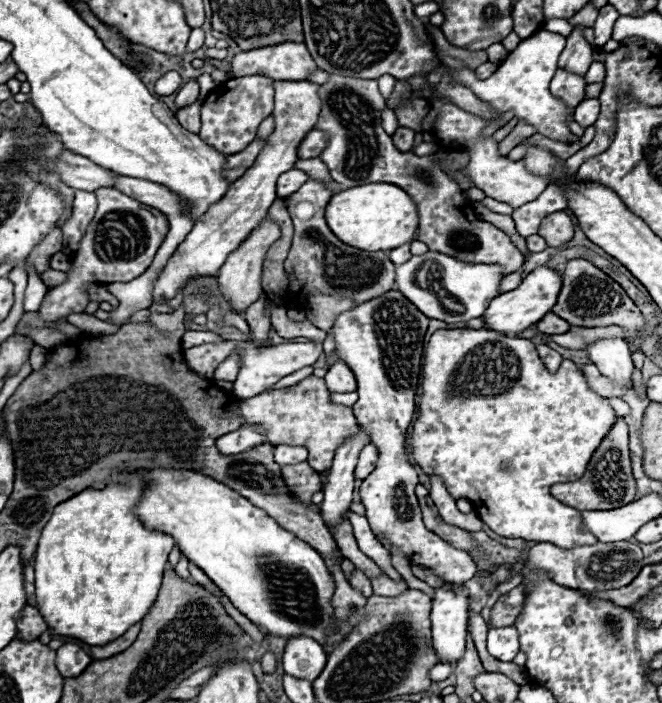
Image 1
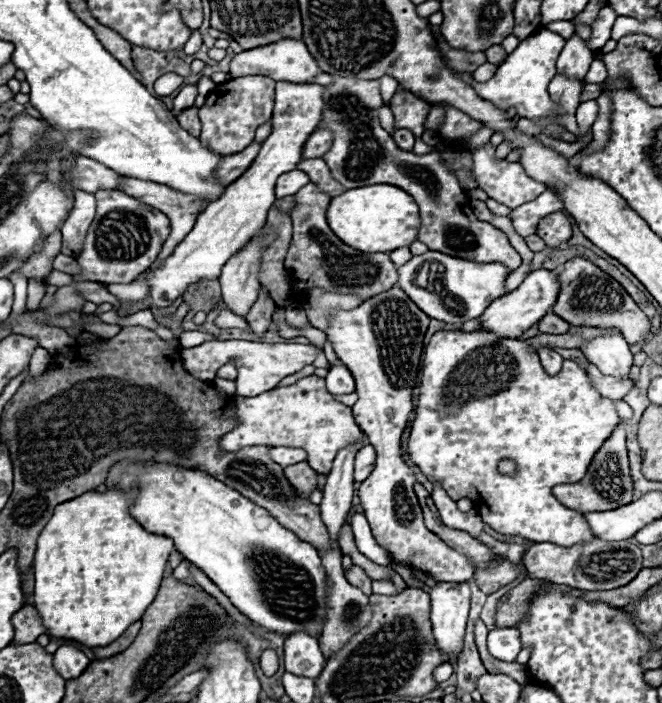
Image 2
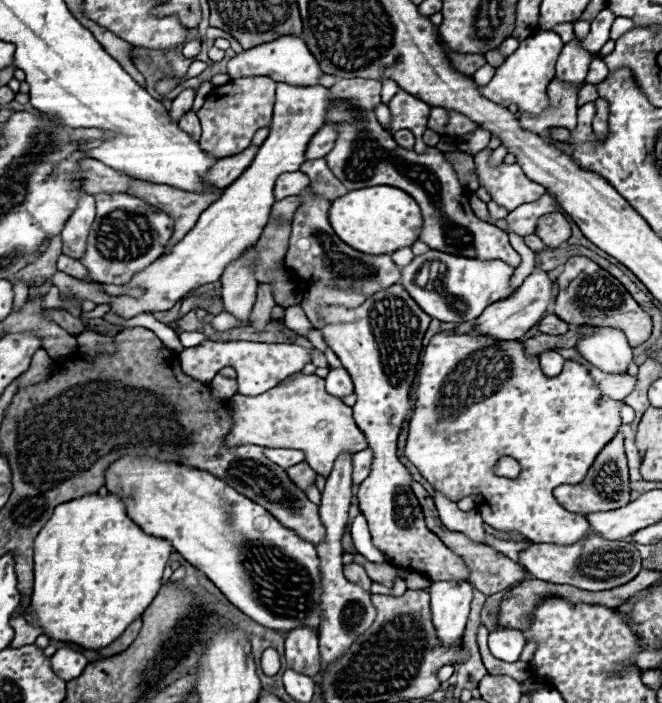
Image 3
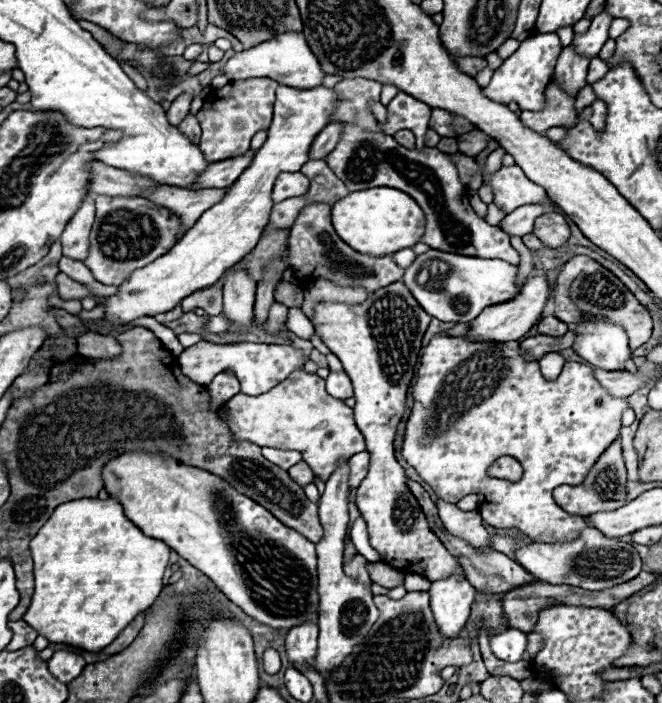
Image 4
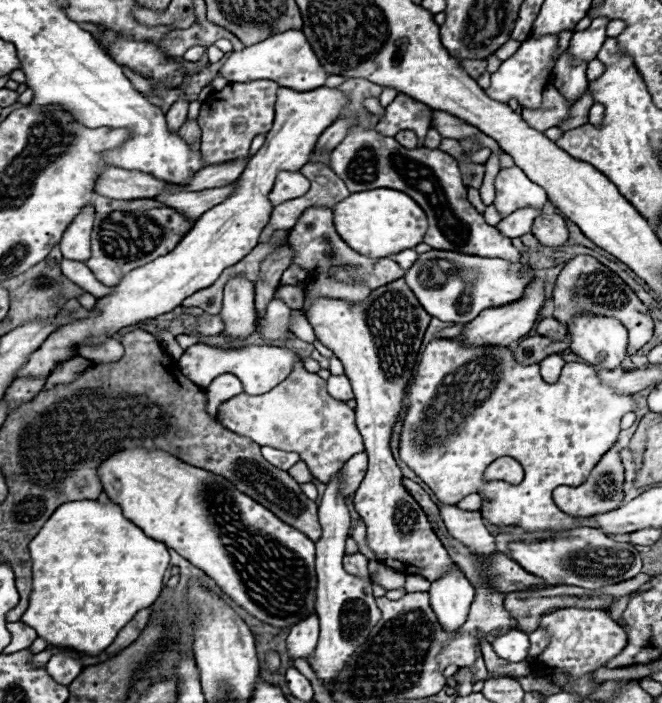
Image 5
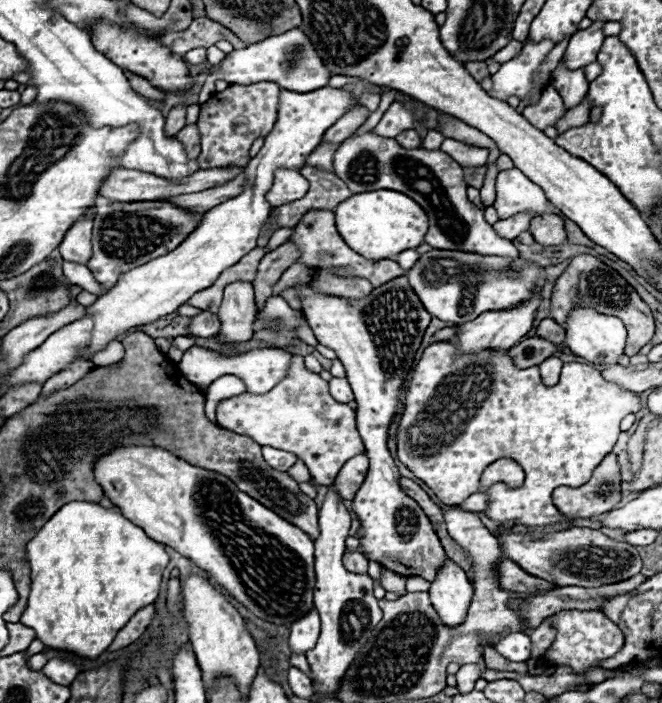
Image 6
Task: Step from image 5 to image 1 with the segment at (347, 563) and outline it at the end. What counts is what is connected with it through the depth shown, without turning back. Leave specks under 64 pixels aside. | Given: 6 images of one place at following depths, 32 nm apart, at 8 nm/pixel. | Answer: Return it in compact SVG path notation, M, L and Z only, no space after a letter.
M354 570L352 578L350 578L350 584L352 584L352 588L356 588L358 592L362 592L362 596L366 596L366 598L370 598L370 596L372 596L370 580L368 580L360 570Z

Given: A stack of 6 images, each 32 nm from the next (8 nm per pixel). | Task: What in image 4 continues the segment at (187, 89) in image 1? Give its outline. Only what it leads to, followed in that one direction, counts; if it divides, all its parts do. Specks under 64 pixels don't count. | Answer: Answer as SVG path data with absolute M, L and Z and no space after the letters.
M188 92L180 94L180 96L172 102L172 106L170 106L170 110L168 110L168 120L170 120L172 126L178 126L178 124L182 122L182 118L190 112L190 104L192 104L192 94L188 94Z

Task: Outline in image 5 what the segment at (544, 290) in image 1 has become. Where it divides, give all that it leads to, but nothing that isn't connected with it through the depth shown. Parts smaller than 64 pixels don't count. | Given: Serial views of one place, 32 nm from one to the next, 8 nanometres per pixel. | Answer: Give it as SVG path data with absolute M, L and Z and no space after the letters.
M532 278L532 282L526 286L522 300L500 306L500 308L488 308L484 312L480 312L480 316L472 322L466 324L464 334L458 336L460 340L464 340L468 346L484 346L484 344L496 344L496 346L508 346L516 340L520 340L524 334L530 332L530 328L534 326L542 304L544 304L546 296L544 296L544 280L542 278Z

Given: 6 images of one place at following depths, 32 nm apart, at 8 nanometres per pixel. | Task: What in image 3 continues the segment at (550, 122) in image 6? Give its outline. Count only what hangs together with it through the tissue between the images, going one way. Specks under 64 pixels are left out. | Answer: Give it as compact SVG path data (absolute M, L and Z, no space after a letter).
M554 78L548 86L550 108L540 116L520 116L520 126L534 134L542 134L548 126L574 130L577 126L578 90L578 86Z

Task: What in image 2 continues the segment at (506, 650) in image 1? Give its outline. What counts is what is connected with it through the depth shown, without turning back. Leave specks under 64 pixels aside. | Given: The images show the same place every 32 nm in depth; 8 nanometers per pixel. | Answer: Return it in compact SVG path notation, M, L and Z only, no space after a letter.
M494 628L488 632L488 650L502 662L514 662L522 650L520 632L516 628Z

